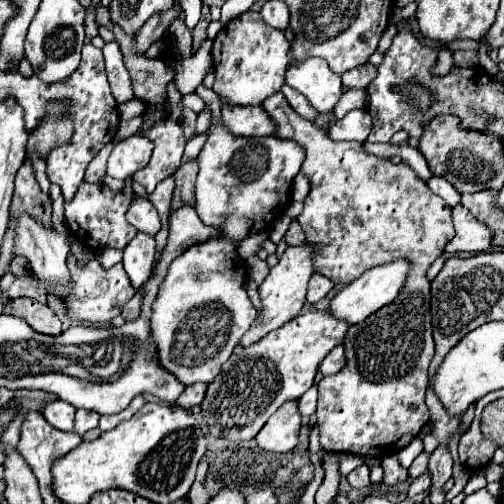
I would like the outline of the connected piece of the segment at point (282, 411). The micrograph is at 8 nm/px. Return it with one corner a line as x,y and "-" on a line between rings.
298,400
284,402
258,432
256,442
270,452
290,452
298,444
302,416
298,412

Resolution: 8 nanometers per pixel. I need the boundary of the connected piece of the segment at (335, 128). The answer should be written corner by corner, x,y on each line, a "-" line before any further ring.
356,108
356,110
350,110
340,122
334,122
329,126
327,134
336,140
364,142
370,134
370,128
372,128
370,114
364,108

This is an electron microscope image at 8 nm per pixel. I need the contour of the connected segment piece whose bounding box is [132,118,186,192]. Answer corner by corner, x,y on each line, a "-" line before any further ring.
162,118
152,126
142,128
142,134
152,140
152,164
138,170
132,178
146,188
146,192
154,192
156,184
164,178
172,176
182,164
182,152
186,146
186,138
178,120

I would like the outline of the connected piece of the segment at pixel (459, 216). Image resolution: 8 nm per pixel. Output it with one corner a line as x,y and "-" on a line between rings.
454,206
454,238
446,244
446,252
482,252
492,246
492,230
474,218
468,208

